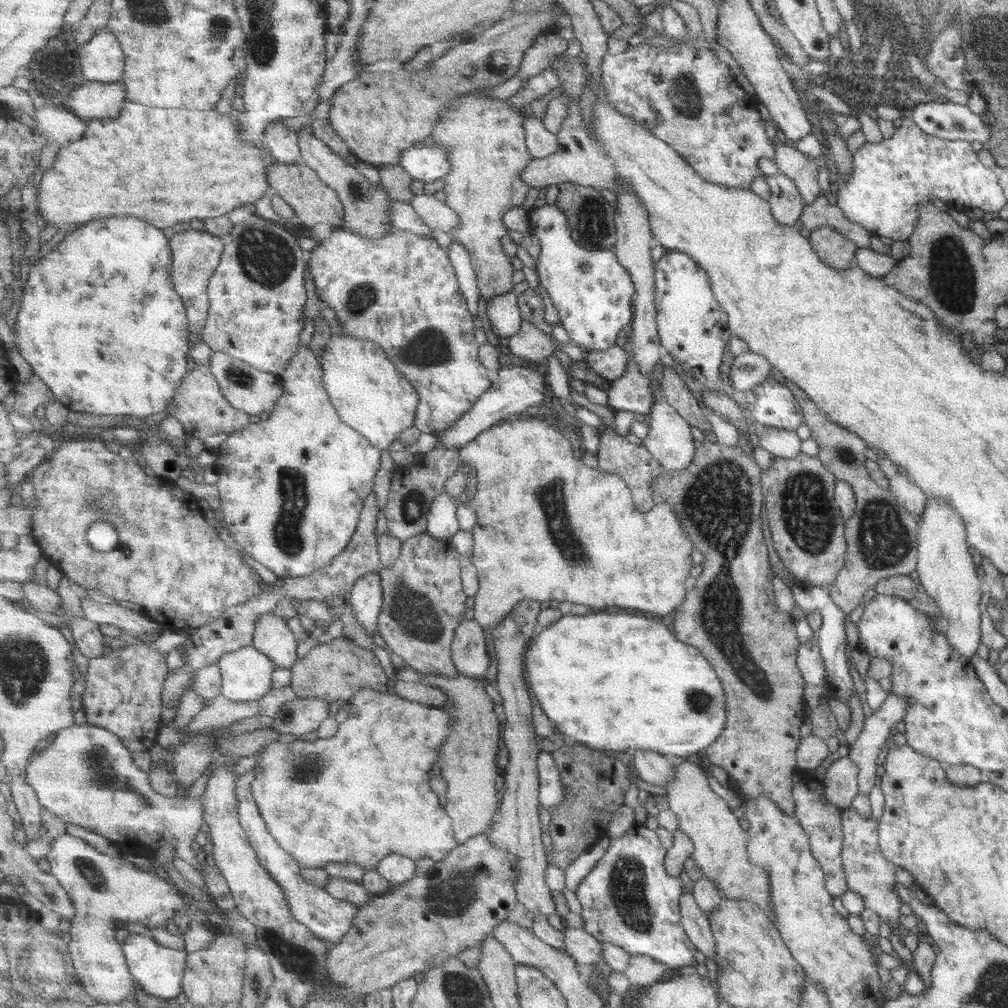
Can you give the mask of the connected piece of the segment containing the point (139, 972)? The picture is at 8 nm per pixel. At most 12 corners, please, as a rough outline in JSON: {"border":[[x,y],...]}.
{"border":[[150,934],[123,945],[140,988],[163,999],[184,992],[187,949]]}

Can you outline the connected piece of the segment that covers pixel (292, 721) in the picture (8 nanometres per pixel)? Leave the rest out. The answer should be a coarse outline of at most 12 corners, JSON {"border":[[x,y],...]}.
{"border":[[322,697],[283,704],[273,727],[298,737],[330,718]]}

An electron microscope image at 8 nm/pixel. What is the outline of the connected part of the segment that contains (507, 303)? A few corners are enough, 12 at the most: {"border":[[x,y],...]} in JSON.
{"border":[[516,294],[487,306],[496,335],[511,338],[524,318]]}

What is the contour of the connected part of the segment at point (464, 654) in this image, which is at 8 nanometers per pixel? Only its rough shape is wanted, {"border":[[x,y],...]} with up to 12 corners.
{"border":[[475,619],[458,628],[453,659],[461,674],[490,670],[486,632]]}

